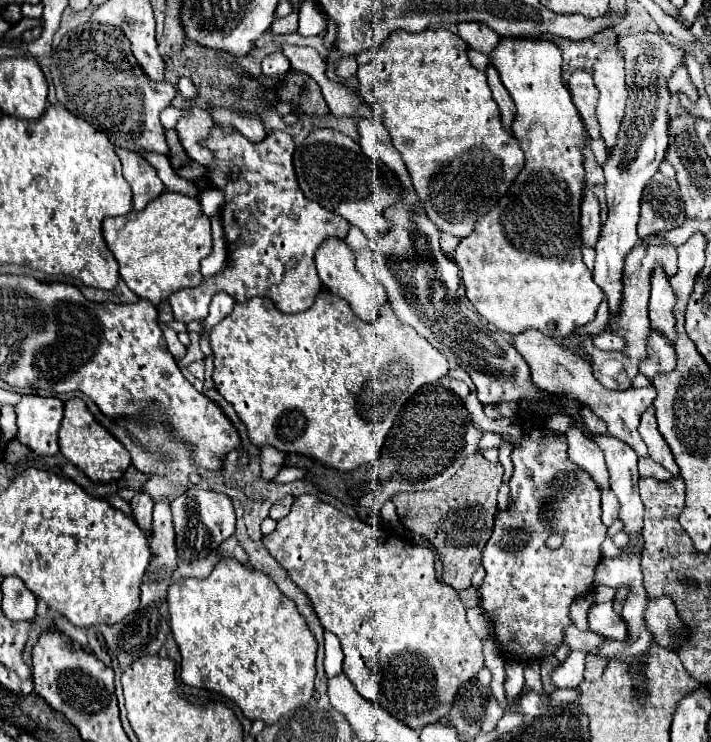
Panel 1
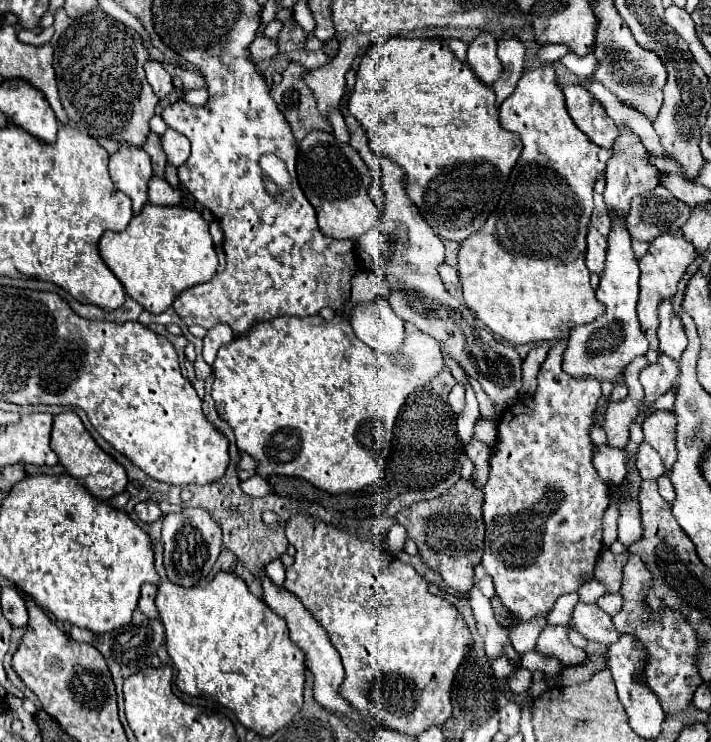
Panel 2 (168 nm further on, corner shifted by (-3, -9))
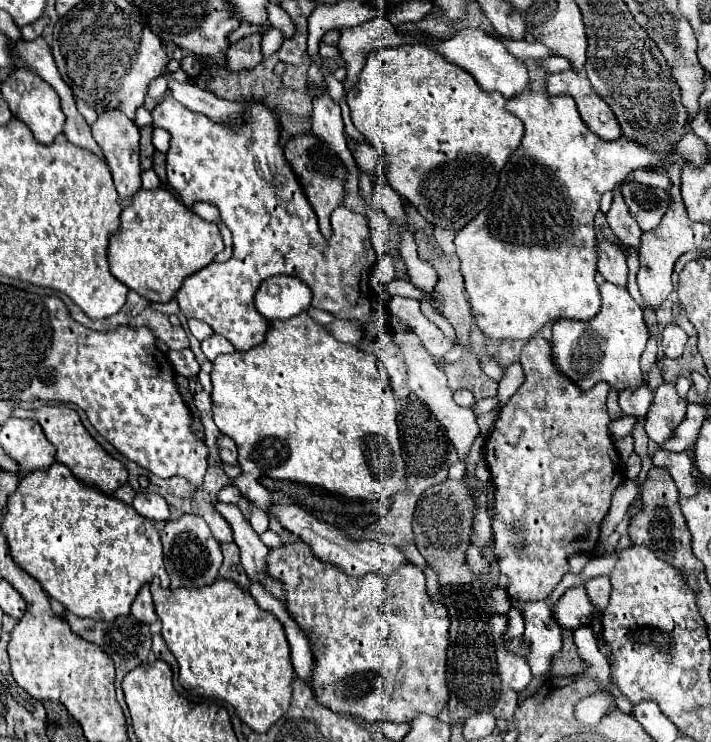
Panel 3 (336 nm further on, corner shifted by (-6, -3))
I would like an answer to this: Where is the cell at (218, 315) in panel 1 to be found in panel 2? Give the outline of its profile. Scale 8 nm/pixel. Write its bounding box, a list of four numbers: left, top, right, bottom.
[202,325,232,363]

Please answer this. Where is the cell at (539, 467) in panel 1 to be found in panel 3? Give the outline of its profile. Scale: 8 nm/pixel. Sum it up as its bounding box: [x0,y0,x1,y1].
[485,337,625,603]

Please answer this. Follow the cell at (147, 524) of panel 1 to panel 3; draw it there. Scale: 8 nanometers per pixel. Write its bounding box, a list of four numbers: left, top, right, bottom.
[133,493,169,521]

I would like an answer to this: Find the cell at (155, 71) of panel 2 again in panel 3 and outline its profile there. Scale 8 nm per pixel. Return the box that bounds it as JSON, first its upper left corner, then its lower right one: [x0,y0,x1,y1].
[167,75,243,123]

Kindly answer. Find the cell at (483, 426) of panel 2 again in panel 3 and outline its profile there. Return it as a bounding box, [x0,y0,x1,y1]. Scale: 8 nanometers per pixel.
[453,389,477,407]

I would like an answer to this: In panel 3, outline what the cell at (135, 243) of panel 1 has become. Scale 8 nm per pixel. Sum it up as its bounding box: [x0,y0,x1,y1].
[109,189,225,303]

